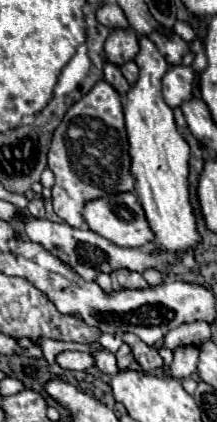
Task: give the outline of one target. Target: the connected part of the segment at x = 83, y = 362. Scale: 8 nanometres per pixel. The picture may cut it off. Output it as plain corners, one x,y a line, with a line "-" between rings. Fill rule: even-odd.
63,351
57,355
57,365
69,371
87,371
95,361
89,353
77,353
77,351

